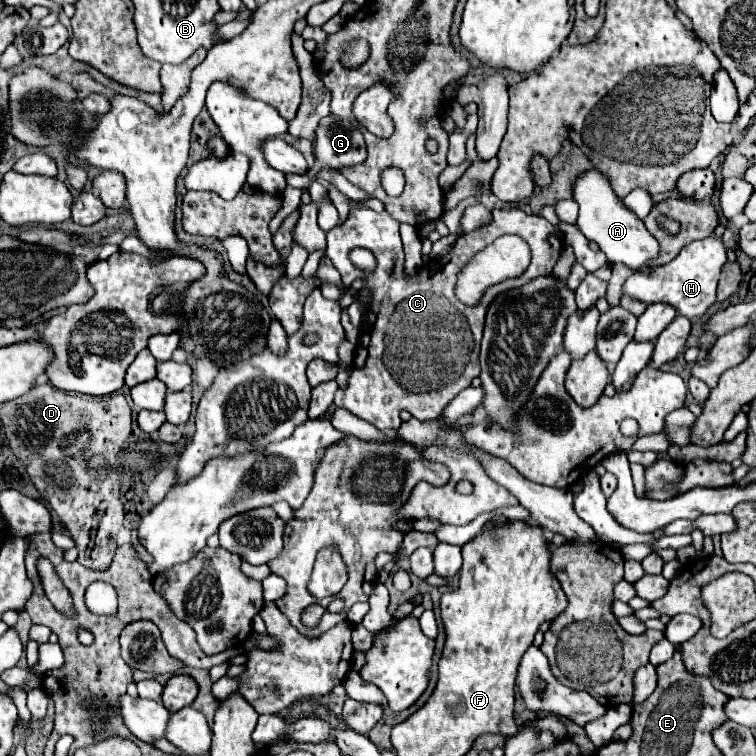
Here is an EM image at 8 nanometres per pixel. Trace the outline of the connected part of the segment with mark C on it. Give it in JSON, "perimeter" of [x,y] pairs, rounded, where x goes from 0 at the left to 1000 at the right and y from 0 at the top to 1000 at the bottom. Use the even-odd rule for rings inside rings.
{"perimeter":[[[470,275],[451,299],[433,307],[433,339],[438,339],[443,354],[467,365],[464,370],[483,370],[480,381],[491,386],[475,452],[470,458],[470,487],[462,500],[462,513],[443,519],[446,537],[459,540],[501,569],[522,569],[530,561],[530,542],[541,542],[552,556],[581,553],[594,529],[634,497],[634,452],[644,405],[657,389],[694,376],[708,365],[726,362],[745,328],[745,317],[718,286],[694,283],[687,275],[649,278],[649,283],[652,291],[647,296],[610,312],[591,339],[562,347],[567,352],[560,352],[546,368],[538,368],[533,360],[536,335],[528,307],[530,296],[512,278],[501,283],[485,275]],[[665,310],[694,315],[705,336],[700,354],[687,368],[647,378],[634,402],[618,405],[607,399],[602,392],[607,360],[634,331]],[[470,325],[493,331],[501,347],[493,362],[472,357],[462,347],[459,336]]]}

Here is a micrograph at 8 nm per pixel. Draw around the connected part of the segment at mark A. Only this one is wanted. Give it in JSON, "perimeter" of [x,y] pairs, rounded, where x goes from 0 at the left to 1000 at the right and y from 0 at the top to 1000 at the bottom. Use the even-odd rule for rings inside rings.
{"perimeter":[[[792,225],[774,228],[763,235],[758,246],[758,259],[766,270],[763,299],[776,312],[776,317],[792,323],[795,333],[803,339],[808,349],[827,349],[829,354],[851,362],[858,362],[864,357],[858,347],[872,339],[872,320],[858,310],[853,296],[821,270],[821,262],[811,254],[806,238],[795,233]]]}

